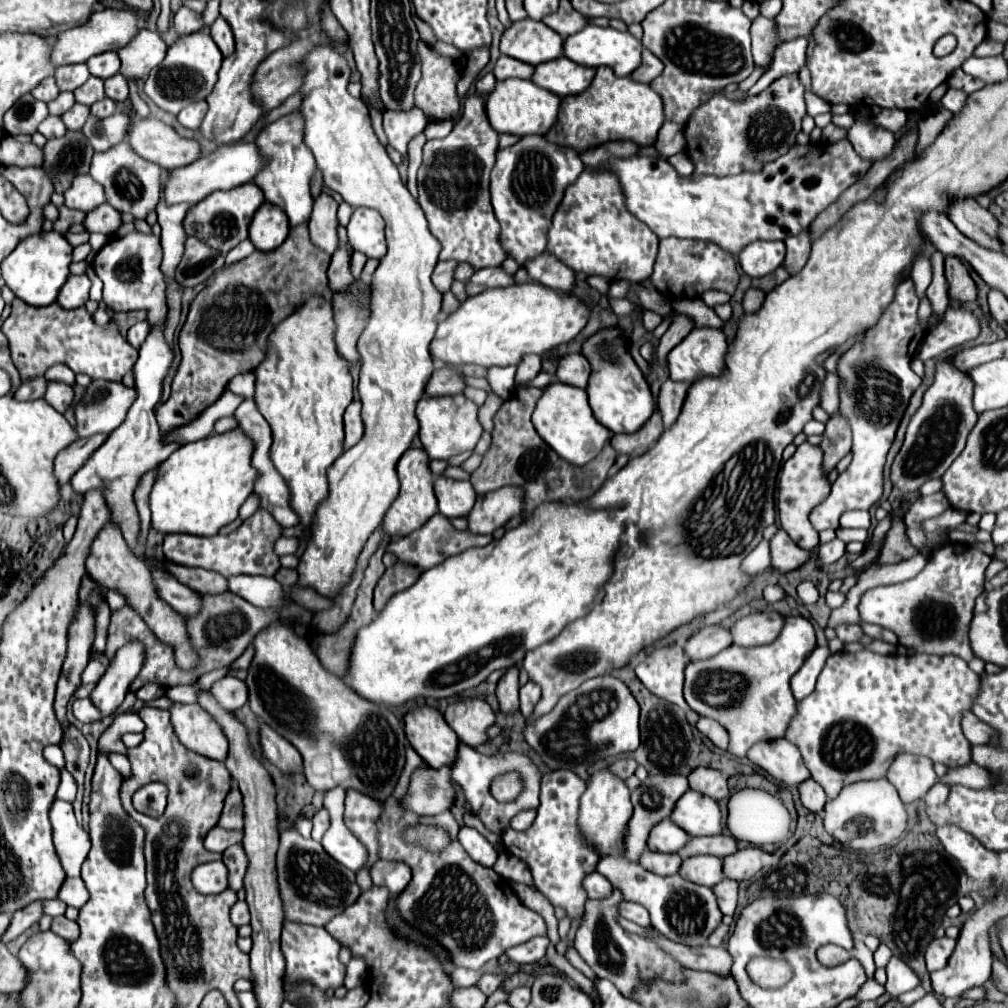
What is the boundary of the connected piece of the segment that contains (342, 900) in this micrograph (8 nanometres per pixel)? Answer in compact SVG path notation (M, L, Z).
M296 826L280 834L276 870L280 898L284 904L284 918L290 922L324 926L330 918L334 918L336 914L344 912L344 908L354 904L354 900L360 896L356 874L348 868L342 868L342 864L338 864L336 860L332 860L320 842L306 840Z

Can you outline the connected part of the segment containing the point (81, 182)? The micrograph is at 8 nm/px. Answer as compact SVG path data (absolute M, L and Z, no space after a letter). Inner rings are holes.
M88 174L76 176L72 186L64 192L64 204L68 208L82 210L82 212L90 212L104 202L106 202L106 198L104 198L102 186L96 184Z

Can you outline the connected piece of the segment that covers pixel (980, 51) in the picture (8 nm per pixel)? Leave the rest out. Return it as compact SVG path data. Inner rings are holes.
M986 38L986 40L974 50L974 56L998 56L998 54L1002 54L1002 50L1004 50L1004 44Z

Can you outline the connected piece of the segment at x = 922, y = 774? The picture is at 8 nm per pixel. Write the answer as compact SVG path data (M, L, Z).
M898 754L886 778L896 786L904 804L924 798L928 790L938 782L932 760L912 754Z

